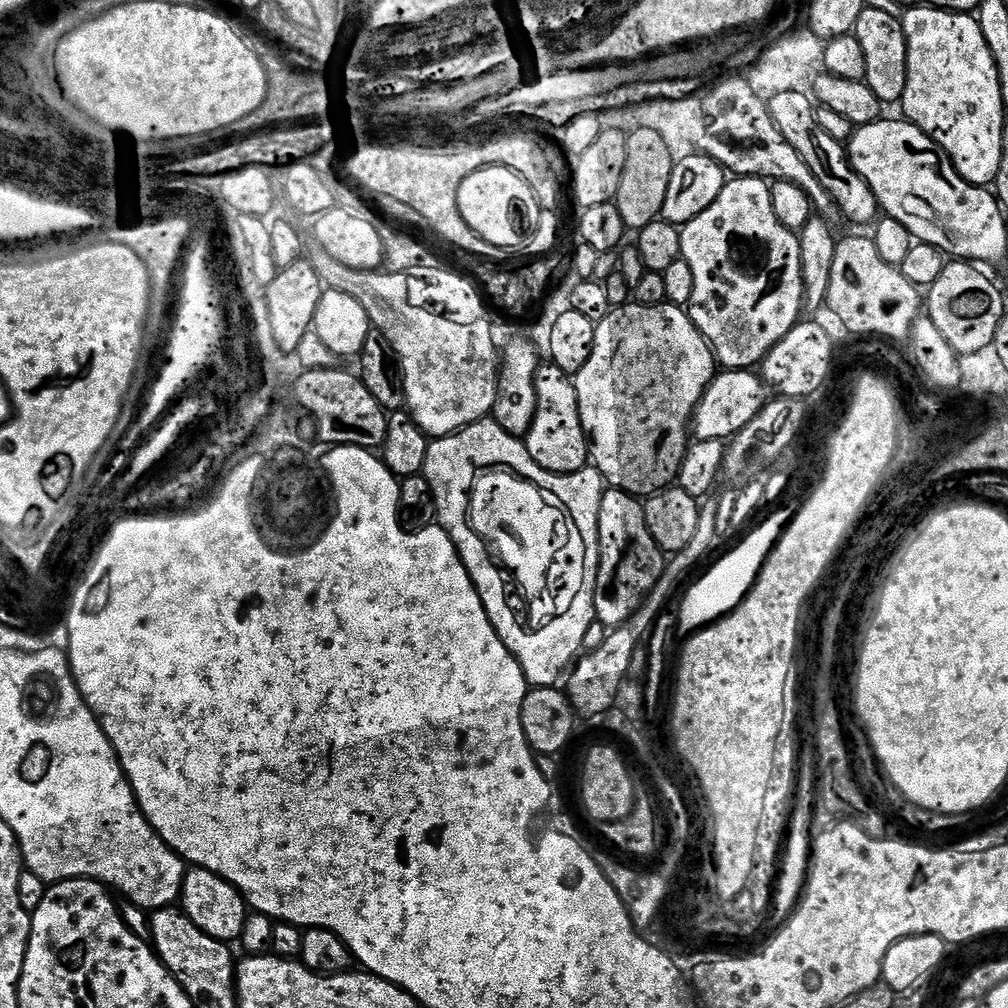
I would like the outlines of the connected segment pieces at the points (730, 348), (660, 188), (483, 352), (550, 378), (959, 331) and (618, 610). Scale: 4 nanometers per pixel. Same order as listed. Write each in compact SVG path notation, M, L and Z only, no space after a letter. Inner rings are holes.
M736 176L729 179L724 185L722 194L714 198L714 206L706 206L698 218L694 218L690 223L680 228L680 259L690 265L690 271L694 274L694 294L690 294L690 302L686 306L686 311L694 326L706 338L706 342L712 348L716 356L717 365L724 370L752 370L763 365L766 354L790 334L790 330L795 324L801 323L800 311L805 311L804 284L802 274L802 250L800 249L799 235L793 229L782 226L778 222L778 214L774 214L774 202L772 201L772 190L767 179L758 176Z
M636 128L627 133L628 145L626 146L626 170L622 170L622 182L616 191L614 203L622 216L625 229L639 230L645 228L650 222L661 219L660 211L666 202L666 190L670 187L670 174L672 173L673 158L666 142L662 142L662 134L654 130Z
M314 238L305 239L304 250L308 263L314 266L325 289L338 294L350 294L350 298L354 298L362 310L366 310L369 325L375 331L386 334L390 346L394 346L396 356L400 359L406 411L428 438L461 432L466 426L485 419L491 413L496 404L498 344L496 348L485 297L473 281L472 285L466 277L451 272L445 266L414 269L410 274L342 266L342 262L338 262L338 258L330 258L330 254L326 254L326 250Z
M551 362L541 363L536 372L536 413L532 419L532 425L527 436L523 437L526 450L542 470L550 470L554 474L570 474L589 467L588 436L584 433L582 418L578 410L578 398L576 397L576 385L569 373L563 372L560 367Z
M972 262L945 263L938 282L934 282L926 292L926 316L933 320L939 333L942 334L943 338L946 338L961 358L974 355L978 350L992 346L994 338L998 334L998 326L1006 314L1003 294L996 289L995 282L984 272L987 271L981 270Z
M609 487L602 494L602 506L598 510L598 546L600 565L594 590L594 610L596 620L605 629L613 630L642 607L664 572L666 556L646 526L643 503L621 488Z

